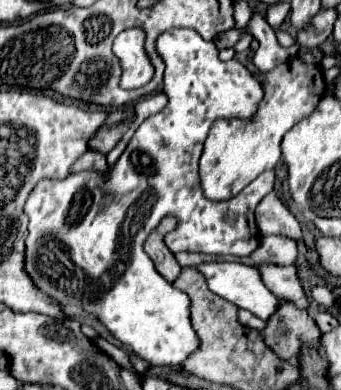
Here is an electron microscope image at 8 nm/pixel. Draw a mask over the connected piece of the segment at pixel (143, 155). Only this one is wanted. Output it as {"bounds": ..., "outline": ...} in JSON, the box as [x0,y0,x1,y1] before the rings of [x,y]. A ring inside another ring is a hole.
{"bounds":[25,28,275,366],"outline":[[[173,28],[163,32],[157,40],[157,48],[167,66],[163,78],[163,90],[167,90],[169,96],[167,108],[147,118],[137,128],[127,150],[117,160],[115,168],[109,170],[107,182],[97,172],[77,172],[65,180],[45,180],[31,190],[31,196],[25,202],[25,214],[29,216],[27,272],[31,272],[31,278],[35,278],[41,292],[47,292],[47,296],[61,306],[83,308],[97,314],[119,342],[151,362],[151,366],[181,366],[199,348],[199,338],[189,318],[191,300],[155,272],[143,244],[153,228],[159,226],[161,218],[175,214],[179,226],[165,236],[165,244],[173,254],[201,252],[209,256],[249,256],[261,242],[253,212],[261,198],[273,190],[275,172],[263,172],[231,200],[213,202],[203,196],[199,184],[199,158],[213,122],[221,118],[253,118],[263,98],[263,88],[237,60],[221,62],[217,46],[211,40],[203,40],[191,28]],[[227,208],[237,212],[235,224],[225,222],[223,212]]]}

